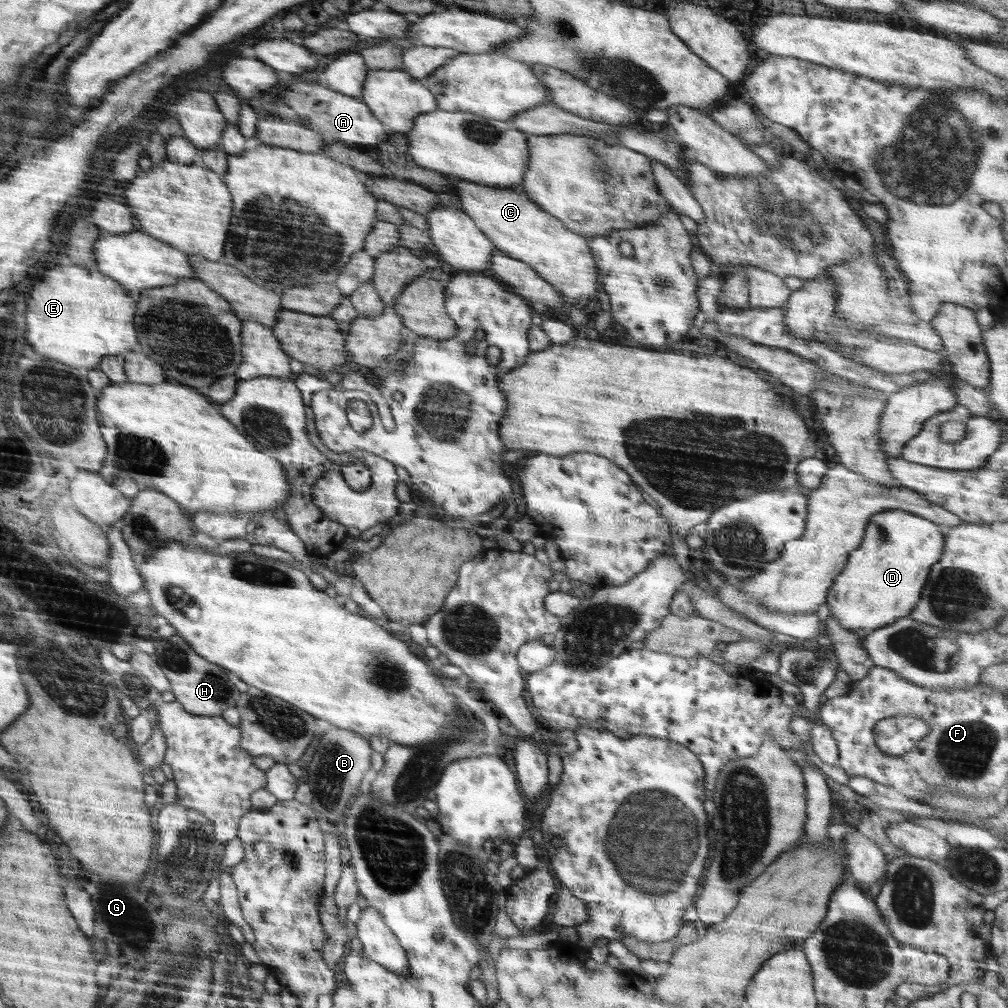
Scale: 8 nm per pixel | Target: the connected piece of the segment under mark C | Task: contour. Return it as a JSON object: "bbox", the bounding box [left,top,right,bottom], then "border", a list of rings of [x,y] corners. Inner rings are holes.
{"bbox":[453,180,599,307],"border":[[[466,180],[457,185],[453,191],[460,198],[461,209],[474,219],[478,229],[486,235],[486,238],[490,239],[498,251],[530,265],[546,282],[559,289],[569,304],[581,307],[598,299],[599,270],[590,245],[588,245],[587,237],[570,230],[559,218],[540,208],[522,191],[490,185],[479,186]]]}

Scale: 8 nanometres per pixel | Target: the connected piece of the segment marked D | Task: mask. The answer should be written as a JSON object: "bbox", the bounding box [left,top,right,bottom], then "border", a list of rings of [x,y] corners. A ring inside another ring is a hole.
{"bbox":[826,509,943,631],"border":[[[888,509],[874,514],[866,526],[860,547],[849,554],[846,567],[828,590],[826,604],[830,608],[829,616],[838,620],[838,624],[847,631],[876,630],[909,616],[920,599],[930,569],[942,555],[943,538],[938,525],[909,512]]]}

